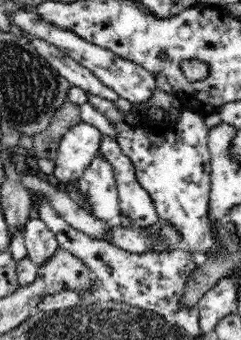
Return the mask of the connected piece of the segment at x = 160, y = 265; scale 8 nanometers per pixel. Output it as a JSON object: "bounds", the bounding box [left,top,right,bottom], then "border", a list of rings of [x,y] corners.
{"bounds":[34,198,200,319],"border":[[[46,198],[35,199],[34,204],[35,216],[46,224],[59,242],[59,246],[84,261],[93,278],[108,291],[112,301],[155,312],[171,319],[171,315],[176,312],[184,298],[187,280],[198,266],[200,258],[195,253],[181,249],[164,253],[130,253],[104,239],[92,239],[84,232],[75,230],[56,213],[56,210],[53,210]]]}

